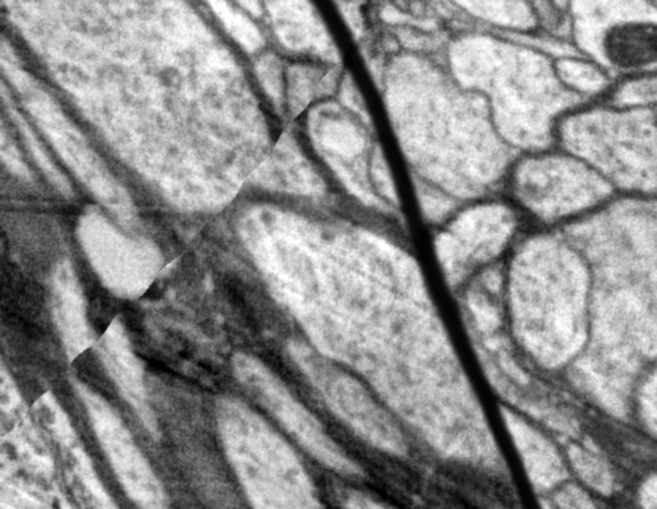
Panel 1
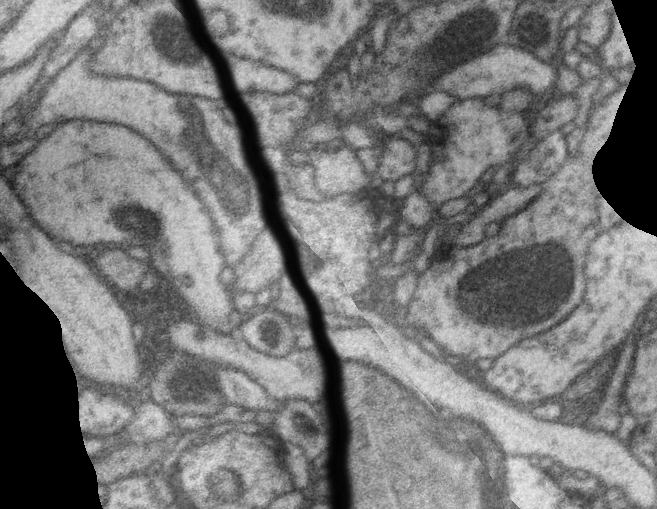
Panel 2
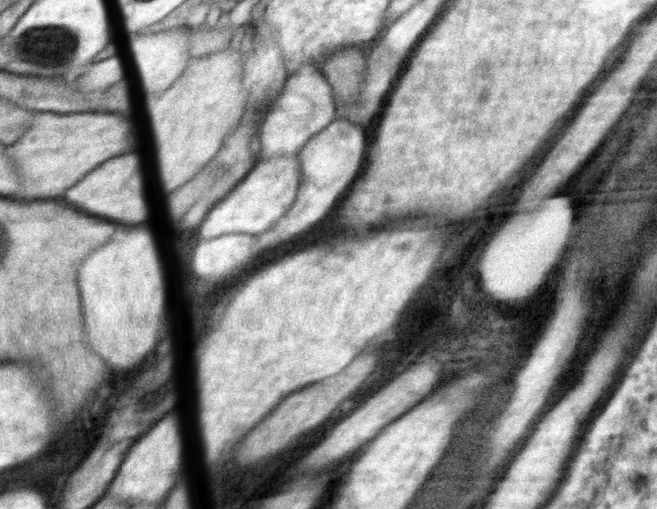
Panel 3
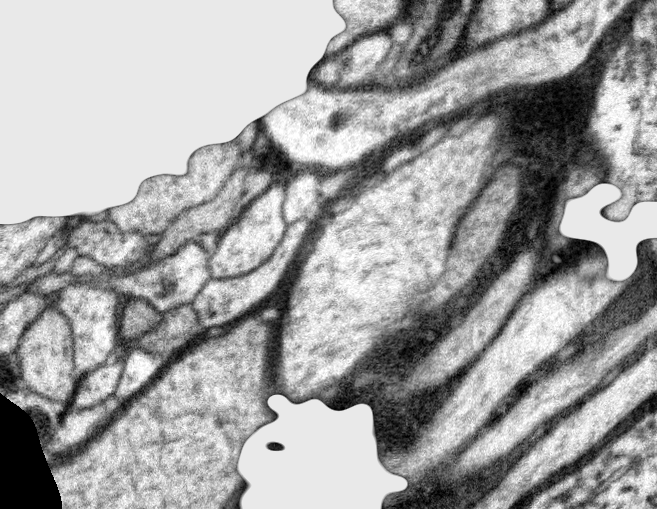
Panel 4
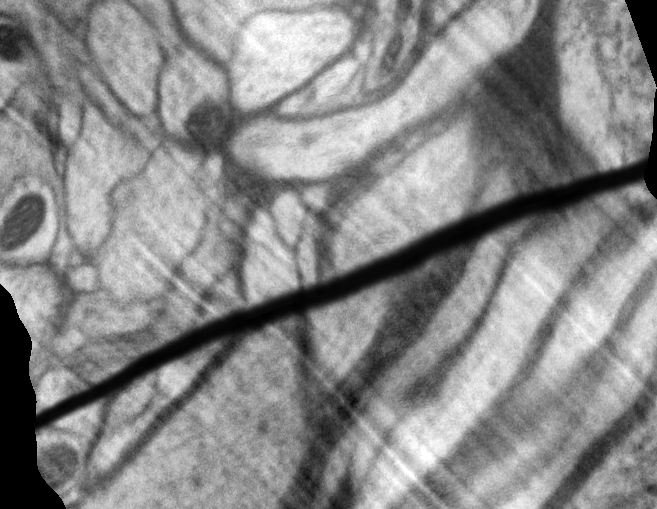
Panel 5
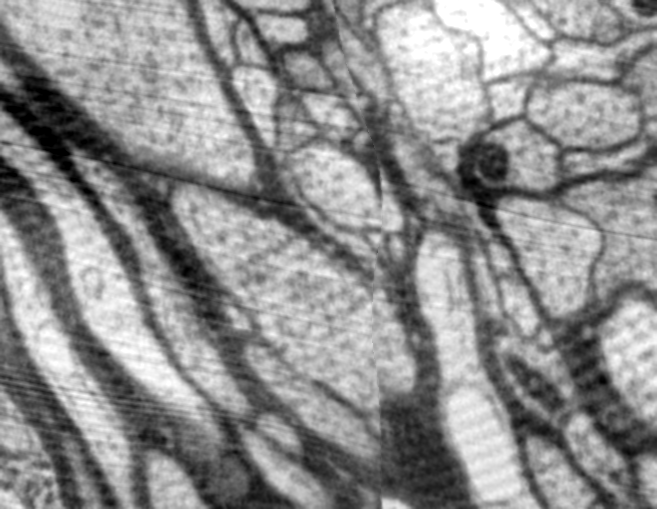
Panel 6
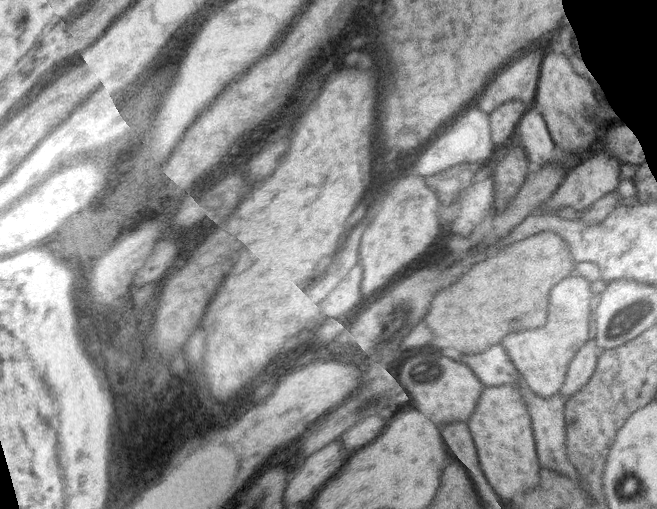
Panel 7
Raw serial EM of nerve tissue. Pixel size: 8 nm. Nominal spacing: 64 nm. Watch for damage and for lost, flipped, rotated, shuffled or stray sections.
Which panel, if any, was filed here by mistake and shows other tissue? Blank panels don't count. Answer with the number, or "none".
2

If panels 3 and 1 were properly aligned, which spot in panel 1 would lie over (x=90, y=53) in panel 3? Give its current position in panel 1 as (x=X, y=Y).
(x=592, y=52)

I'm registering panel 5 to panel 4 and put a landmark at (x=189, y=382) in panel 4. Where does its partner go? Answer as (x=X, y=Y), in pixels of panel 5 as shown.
(x=230, y=385)

